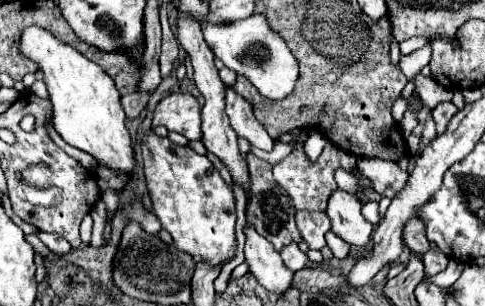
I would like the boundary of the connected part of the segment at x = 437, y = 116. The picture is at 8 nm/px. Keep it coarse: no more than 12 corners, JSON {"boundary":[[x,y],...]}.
{"boundary":[[438,104],[432,110],[438,134],[442,134],[456,114],[454,104]]}

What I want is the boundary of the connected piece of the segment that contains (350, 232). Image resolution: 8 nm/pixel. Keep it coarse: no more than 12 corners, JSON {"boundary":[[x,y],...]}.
{"boundary":[[338,188],[328,200],[330,230],[364,248],[372,224],[354,194]]}

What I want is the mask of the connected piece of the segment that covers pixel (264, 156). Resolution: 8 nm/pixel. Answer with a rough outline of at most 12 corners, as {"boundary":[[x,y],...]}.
{"boundary":[[298,140],[276,142],[270,153],[251,146],[251,152],[273,166],[292,152]]}

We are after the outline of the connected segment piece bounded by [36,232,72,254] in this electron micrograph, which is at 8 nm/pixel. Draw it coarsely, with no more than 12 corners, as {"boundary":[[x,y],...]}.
{"boundary":[[48,232],[36,236],[54,254],[66,254],[72,246],[66,238]]}

